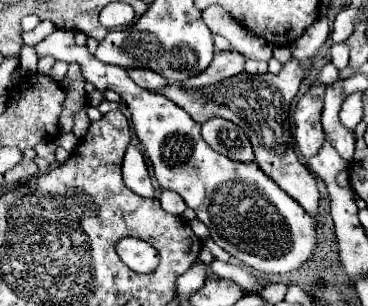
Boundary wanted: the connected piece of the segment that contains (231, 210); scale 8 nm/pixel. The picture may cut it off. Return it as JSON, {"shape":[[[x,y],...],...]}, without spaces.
{"shape":[[[54,30],[38,42],[34,50],[38,56],[54,56],[68,64],[78,62],[84,78],[98,90],[114,90],[122,96],[132,114],[134,132],[144,144],[160,186],[178,192],[196,212],[198,220],[208,226],[214,242],[232,258],[260,272],[286,274],[300,268],[300,264],[312,254],[316,244],[312,216],[256,164],[228,160],[214,152],[200,136],[200,124],[196,124],[178,104],[172,104],[158,92],[140,88],[124,68],[104,64],[90,56],[86,46],[74,44],[74,32]]]}

